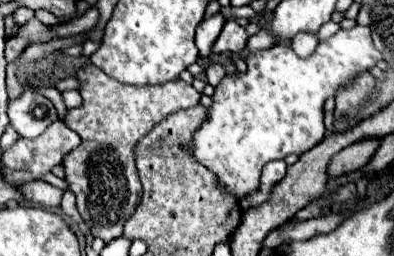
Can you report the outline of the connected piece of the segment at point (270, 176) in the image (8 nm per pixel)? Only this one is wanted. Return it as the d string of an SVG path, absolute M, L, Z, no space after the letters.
M270 161L270 165L266 165L264 171L262 171L260 193L256 193L252 199L240 199L240 207L242 207L242 211L246 211L246 209L250 209L250 207L254 207L254 205L264 203L264 201L268 199L272 187L284 179L286 169L288 169L286 161Z

